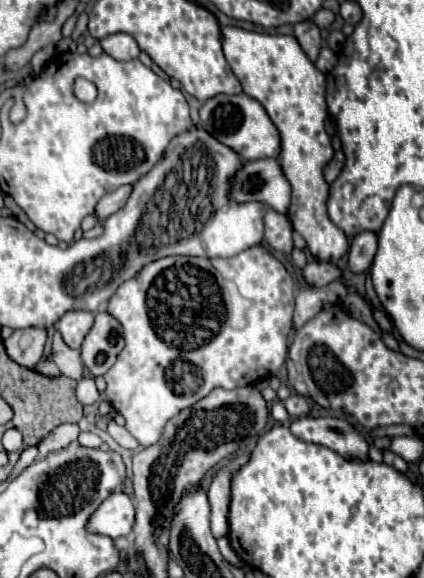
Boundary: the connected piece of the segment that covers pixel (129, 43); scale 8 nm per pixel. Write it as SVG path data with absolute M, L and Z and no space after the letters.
M110 34L100 40L100 46L116 60L134 60L140 54L140 48L130 34Z

